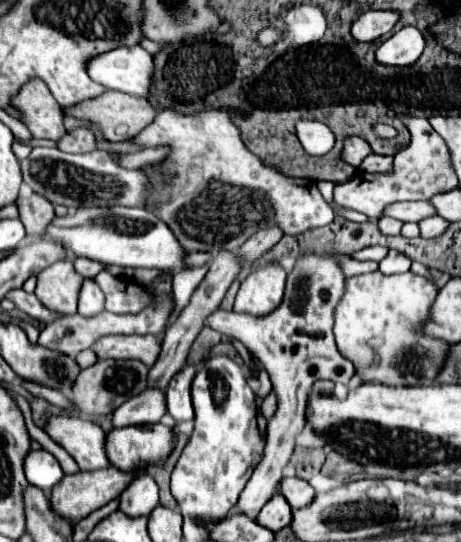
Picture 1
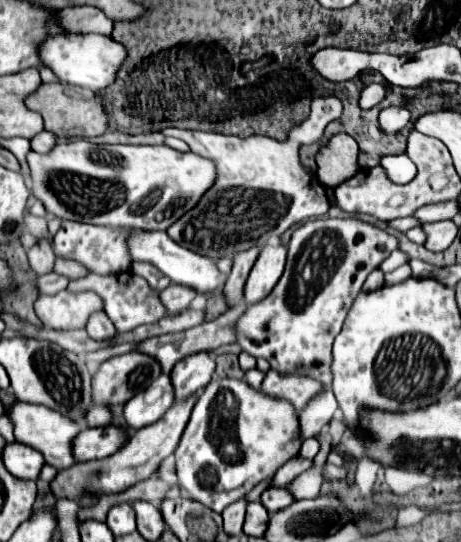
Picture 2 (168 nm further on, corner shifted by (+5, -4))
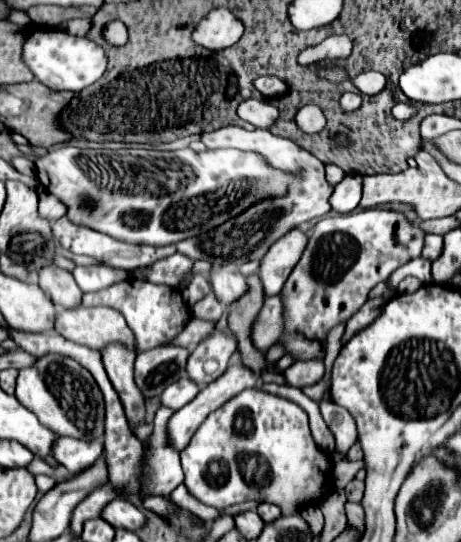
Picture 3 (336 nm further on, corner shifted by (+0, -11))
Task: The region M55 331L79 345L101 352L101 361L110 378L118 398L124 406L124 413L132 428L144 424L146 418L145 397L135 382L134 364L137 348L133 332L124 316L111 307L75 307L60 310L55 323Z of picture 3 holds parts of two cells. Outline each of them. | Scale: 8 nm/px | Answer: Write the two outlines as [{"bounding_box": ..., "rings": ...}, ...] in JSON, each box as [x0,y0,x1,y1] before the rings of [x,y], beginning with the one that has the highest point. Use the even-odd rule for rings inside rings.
[{"bounding_box":[55,306,137,352],"rings":[[[81,306],[60,310],[60,314],[57,316],[57,321],[55,323],[55,331],[74,343],[84,345],[84,347],[89,347],[98,352],[101,352],[103,348],[111,343],[124,344],[124,347],[137,352],[133,332],[130,330],[130,327],[128,327],[126,319],[124,319],[124,316],[120,314],[120,312],[111,307]]]},{"bounding_box":[101,343,146,428],"rings":[[[111,343],[101,350],[101,361],[132,428],[144,424],[146,418],[145,397],[135,382],[136,355],[137,352],[120,343]]]}]

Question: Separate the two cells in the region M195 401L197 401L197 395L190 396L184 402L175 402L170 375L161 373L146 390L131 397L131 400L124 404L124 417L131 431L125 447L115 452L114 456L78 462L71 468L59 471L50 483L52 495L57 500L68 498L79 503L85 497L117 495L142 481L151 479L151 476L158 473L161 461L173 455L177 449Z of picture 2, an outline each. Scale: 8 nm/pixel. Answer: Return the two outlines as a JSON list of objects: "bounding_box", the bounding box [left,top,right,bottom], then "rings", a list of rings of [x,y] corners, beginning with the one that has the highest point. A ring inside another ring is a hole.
[{"bounding_box":[124,373,174,432],"rings":[[[161,373],[146,390],[131,397],[131,400],[124,404],[124,417],[129,431],[134,432],[155,424],[174,402],[170,375]]]},{"bounding_box":[50,395,197,503],"rings":[[[197,395],[190,396],[184,402],[174,402],[173,406],[155,424],[131,432],[130,439],[126,442],[125,447],[115,452],[114,456],[78,462],[71,468],[59,471],[50,483],[52,495],[57,500],[59,498],[68,498],[79,503],[85,497],[99,498],[117,495],[126,492],[128,488],[134,487],[134,485],[142,481],[151,479],[151,476],[158,473],[161,461],[173,455],[177,449],[195,401],[197,401]]]}]

